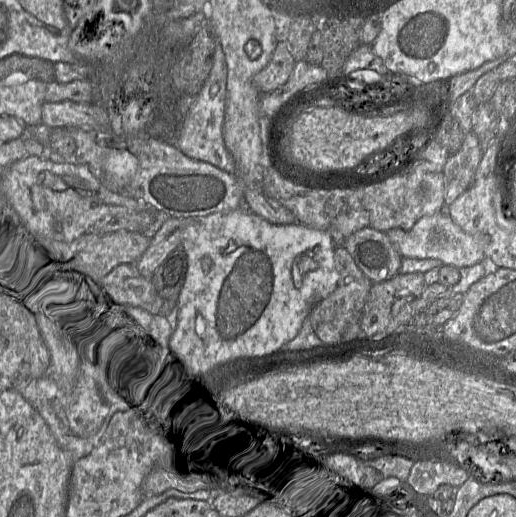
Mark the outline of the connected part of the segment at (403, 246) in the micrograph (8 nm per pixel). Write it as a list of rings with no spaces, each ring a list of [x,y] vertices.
[[[441,213],[421,217],[409,231],[393,228],[386,234],[401,257],[438,259],[444,265],[457,268],[472,266],[485,260],[485,247],[489,243],[488,235],[469,235],[450,216]]]

